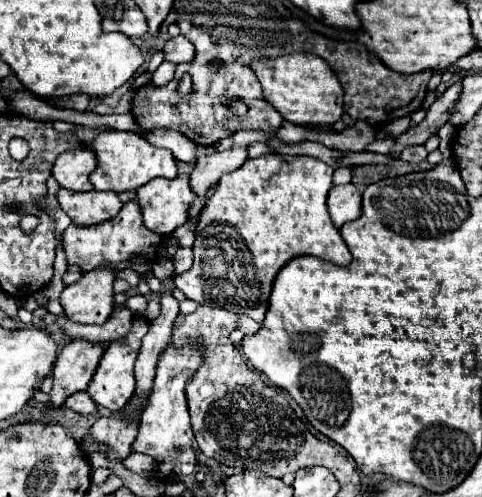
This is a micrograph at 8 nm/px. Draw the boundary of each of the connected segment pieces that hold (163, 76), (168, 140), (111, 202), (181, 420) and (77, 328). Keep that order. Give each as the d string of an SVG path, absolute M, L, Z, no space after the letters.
M161 63L159 65L159 69L153 73L153 83L155 85L165 85L165 83L169 83L171 79L173 79L173 73L175 73L175 67L177 65L173 65L173 63Z
M159 131L159 133L153 133L153 135L143 135L151 145L155 147L167 147L173 157L177 161L183 161L183 163L191 163L195 165L197 163L197 155L195 155L195 141L191 141L189 137L185 137L183 133L175 133L175 131Z
M59 189L57 199L61 203L61 209L71 217L71 221L81 227L91 227L109 221L123 207L115 191L67 193L67 189Z
M173 345L167 347L157 365L157 377L153 383L149 405L141 415L139 437L131 447L133 453L145 453L153 457L159 469L169 467L169 475L191 475L195 471L197 461L195 461L195 451L191 449L193 431L185 403L185 385L187 377L195 373L197 365L199 365L199 349L175 349Z
M115 309L113 315L109 317L109 321L103 325L81 325L81 323L73 323L65 317L55 317L55 319L71 339L83 337L83 339L91 339L91 341L111 343L111 341L117 341L117 339L123 339L129 335L133 315L127 309Z

